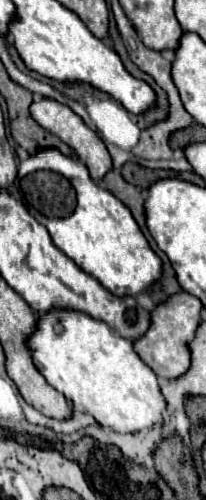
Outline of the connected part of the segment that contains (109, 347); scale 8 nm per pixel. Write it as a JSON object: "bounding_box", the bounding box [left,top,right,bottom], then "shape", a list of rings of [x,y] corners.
{"bounding_box":[28,311,166,433],"shape":[[[52,311],[38,317],[38,329],[30,337],[28,347],[32,351],[34,365],[48,379],[48,383],[72,401],[72,405],[78,405],[92,415],[102,427],[114,427],[120,433],[136,433],[162,423],[166,399],[160,391],[156,373],[138,357],[132,341],[120,337],[106,323],[78,311]]]}

